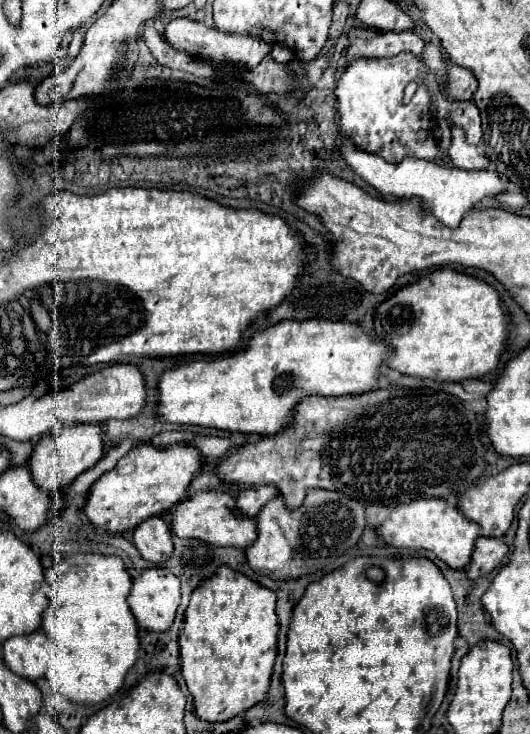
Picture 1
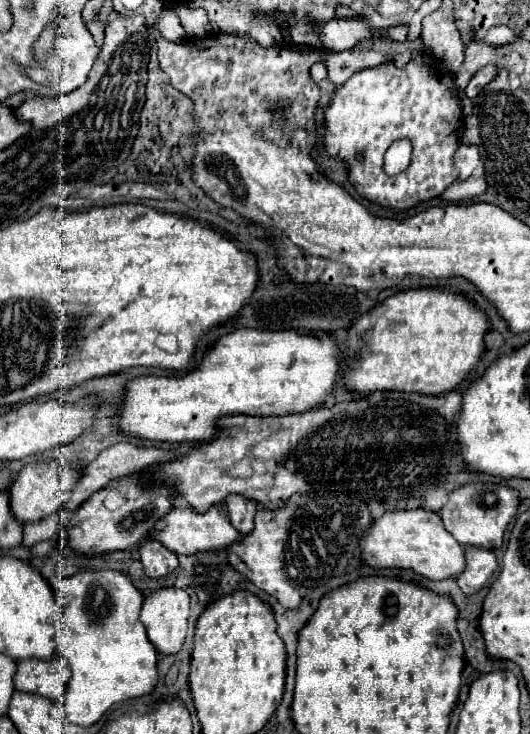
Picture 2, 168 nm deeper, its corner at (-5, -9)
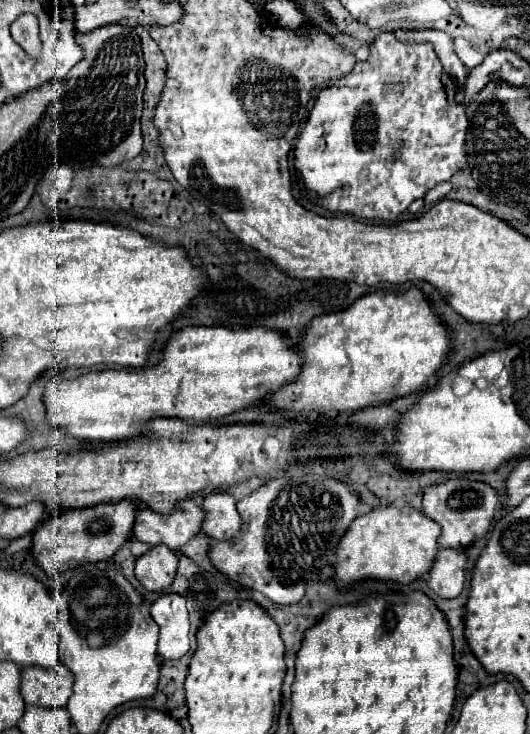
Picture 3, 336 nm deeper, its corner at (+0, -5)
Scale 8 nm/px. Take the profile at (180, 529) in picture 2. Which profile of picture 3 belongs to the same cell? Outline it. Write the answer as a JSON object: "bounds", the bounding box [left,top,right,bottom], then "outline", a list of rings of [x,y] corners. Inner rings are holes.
{"bounds":[132,500,204,550],"outline":[[[182,500],[170,514],[158,514],[150,508],[136,514],[132,536],[150,546],[164,544],[170,550],[180,550],[190,538],[202,532],[204,510],[194,500]]]}

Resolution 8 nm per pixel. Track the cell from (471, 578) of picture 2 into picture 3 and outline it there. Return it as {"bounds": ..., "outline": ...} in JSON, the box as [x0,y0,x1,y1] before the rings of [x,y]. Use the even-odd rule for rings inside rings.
{"bounds":[428,548,466,598],"outline":[[[442,548],[438,550],[430,570],[428,570],[428,586],[440,596],[440,598],[456,598],[462,592],[462,584],[466,580],[464,576],[464,564],[466,556],[464,552]]]}

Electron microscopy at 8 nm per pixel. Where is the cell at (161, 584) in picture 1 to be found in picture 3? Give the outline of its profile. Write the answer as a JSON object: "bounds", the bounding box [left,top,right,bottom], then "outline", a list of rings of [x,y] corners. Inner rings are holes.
{"bounds":[150,594,190,660],"outline":[[[166,594],[158,598],[152,604],[150,614],[160,628],[158,654],[164,660],[182,658],[190,650],[190,640],[188,640],[190,620],[188,620],[188,608],[184,596]]]}

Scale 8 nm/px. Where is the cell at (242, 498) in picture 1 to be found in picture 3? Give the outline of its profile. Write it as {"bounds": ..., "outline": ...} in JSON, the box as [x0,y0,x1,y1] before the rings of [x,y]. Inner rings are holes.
{"bounds":[202,492,240,540],"outline":[[[212,492],[202,500],[202,508],[204,508],[204,522],[202,522],[202,530],[216,540],[230,540],[232,536],[236,536],[236,532],[240,532],[240,514],[236,512],[236,500],[226,494],[226,492]]]}

